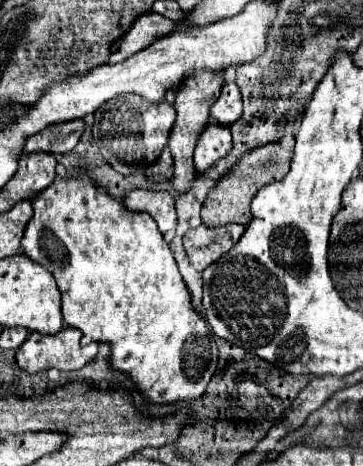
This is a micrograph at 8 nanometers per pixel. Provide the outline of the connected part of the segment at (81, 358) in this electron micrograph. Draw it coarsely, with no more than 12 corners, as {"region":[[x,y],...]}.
{"region":[[79,330],[31,332],[17,350],[27,372],[79,370],[99,344],[81,346]]}

